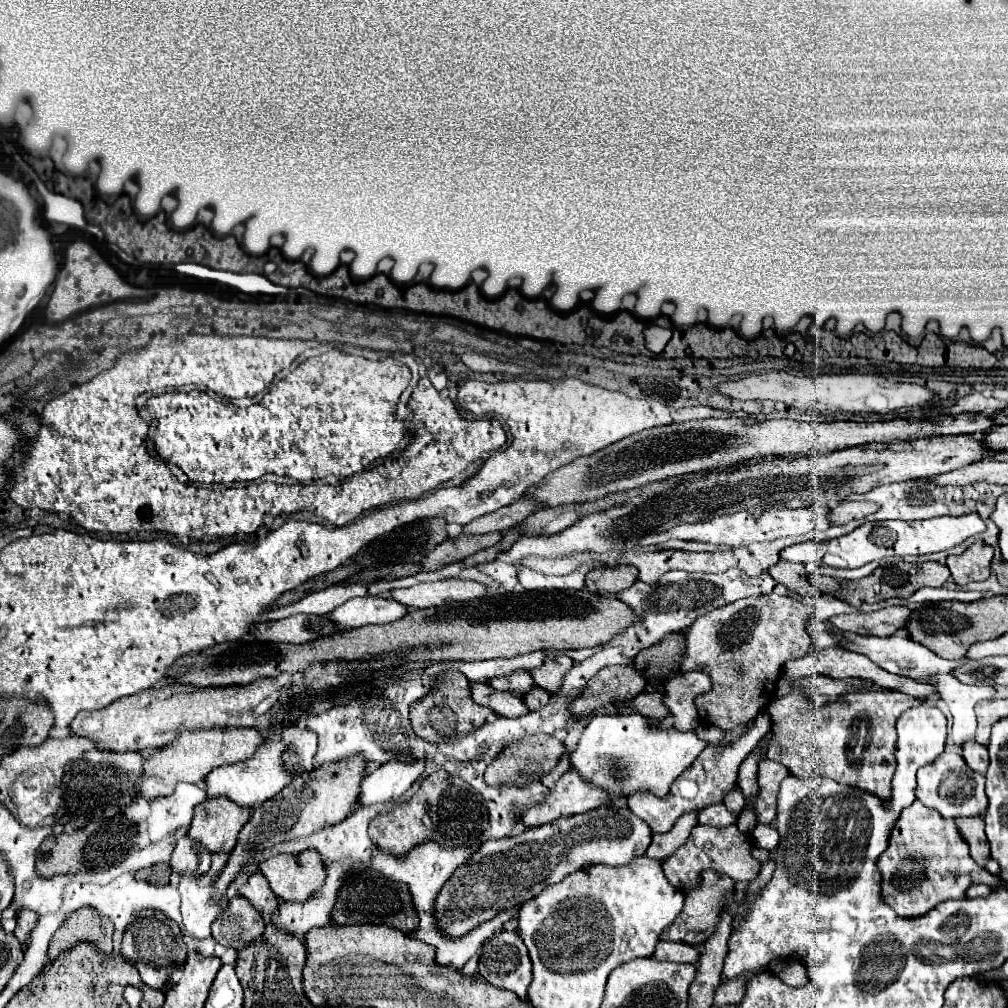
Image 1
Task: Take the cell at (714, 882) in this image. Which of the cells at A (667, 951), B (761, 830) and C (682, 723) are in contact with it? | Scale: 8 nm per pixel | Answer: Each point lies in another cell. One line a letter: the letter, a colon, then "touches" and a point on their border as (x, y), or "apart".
A: touches (680, 941)
B: apart
C: apart

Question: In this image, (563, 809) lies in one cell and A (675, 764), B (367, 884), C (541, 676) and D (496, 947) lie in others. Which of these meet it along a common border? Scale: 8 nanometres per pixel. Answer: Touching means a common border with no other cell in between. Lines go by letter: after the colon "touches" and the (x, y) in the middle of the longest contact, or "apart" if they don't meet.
A: touches (590, 783)
B: apart
C: apart
D: apart

